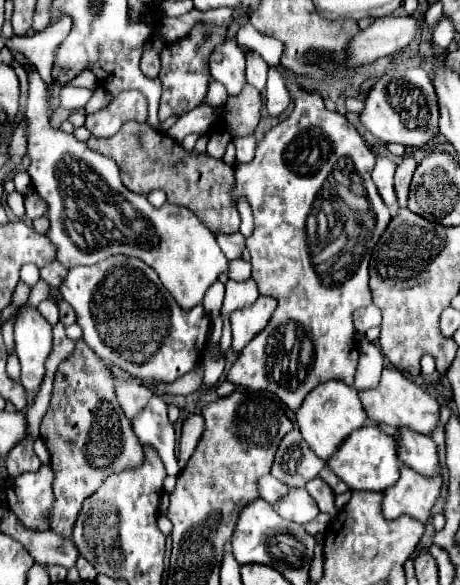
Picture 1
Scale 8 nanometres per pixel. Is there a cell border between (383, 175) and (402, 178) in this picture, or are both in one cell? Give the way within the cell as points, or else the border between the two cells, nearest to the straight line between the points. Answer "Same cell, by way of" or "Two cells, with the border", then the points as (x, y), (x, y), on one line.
Two cells, with the border (397, 164), (396, 172), (394, 175), (395, 194), (397, 195), (398, 202), (397, 207)

